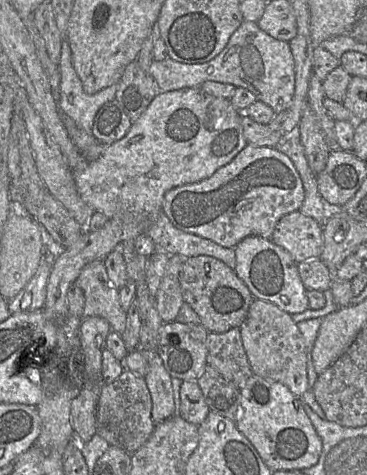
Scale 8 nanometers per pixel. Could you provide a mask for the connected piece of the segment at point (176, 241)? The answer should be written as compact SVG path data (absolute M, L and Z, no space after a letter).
M164 212L160 213L157 221L148 228L145 234L155 243L156 251L163 251L168 255L179 255L182 258L211 256L235 270L235 248L223 247L209 239L178 229Z

